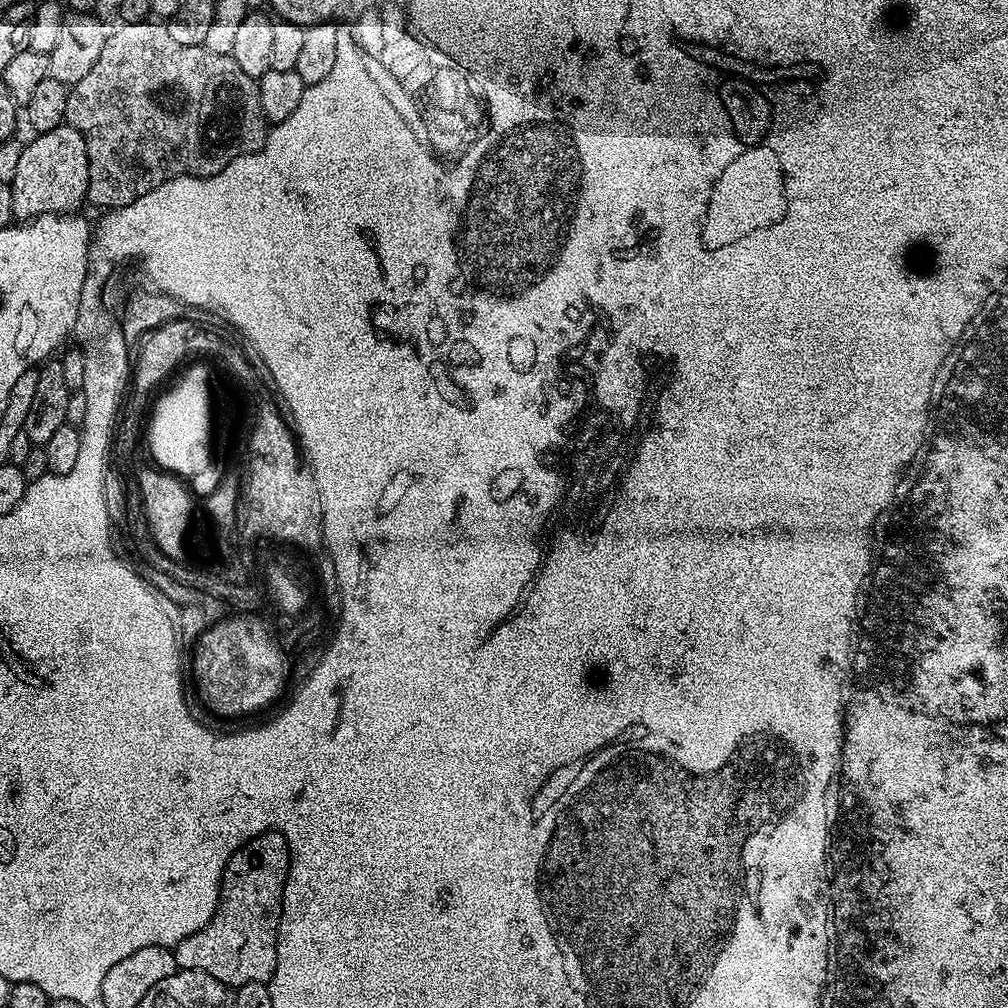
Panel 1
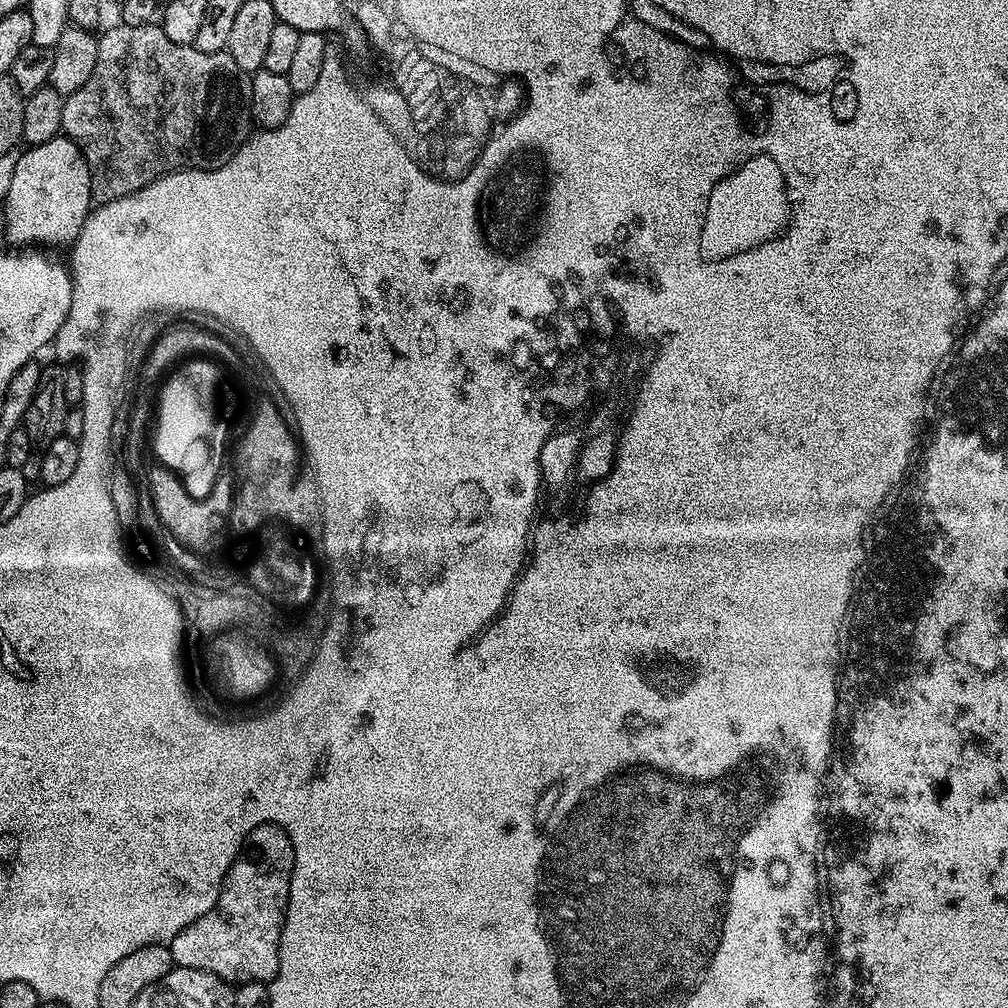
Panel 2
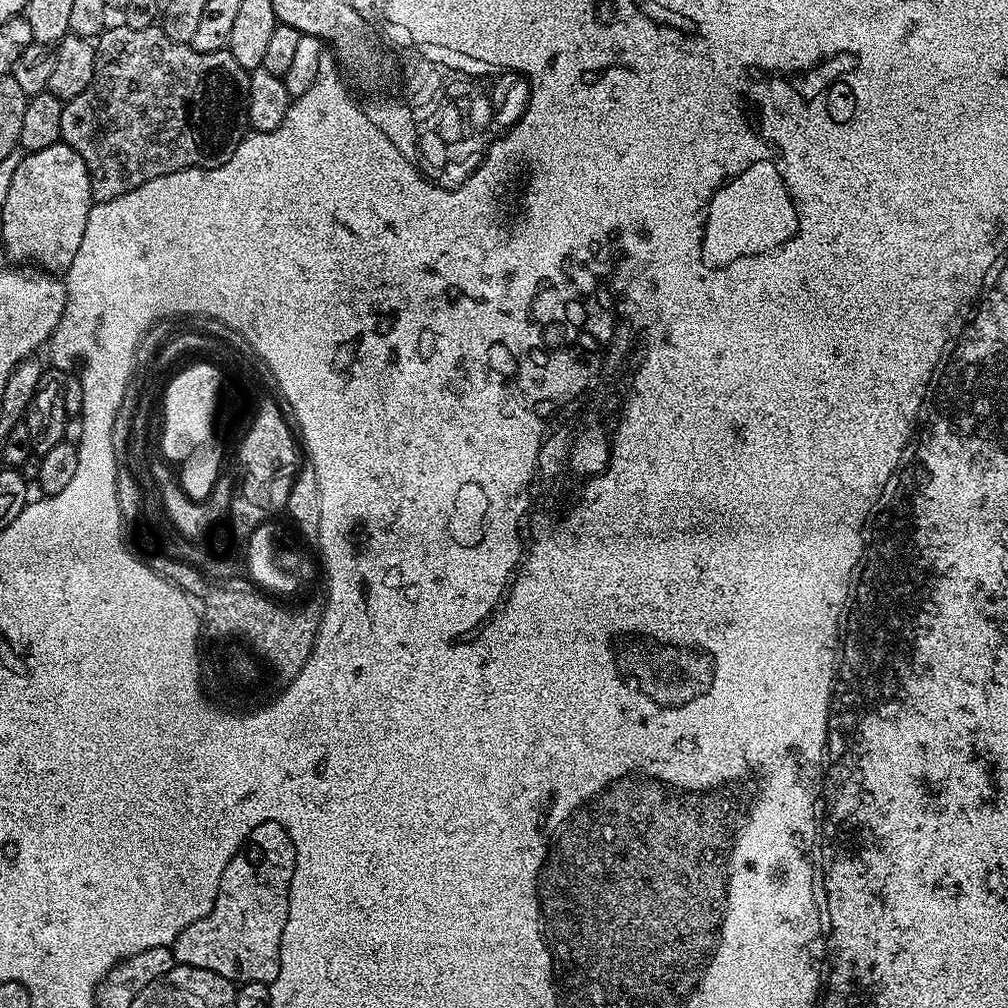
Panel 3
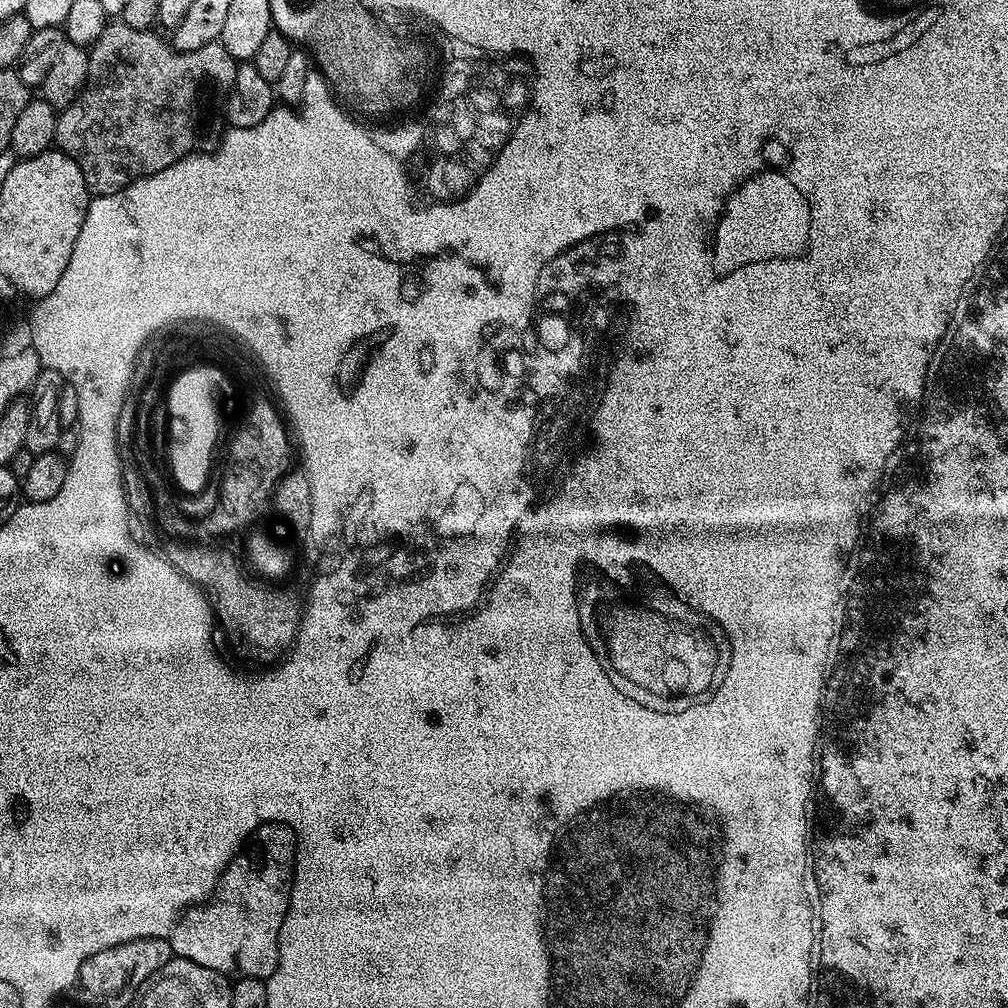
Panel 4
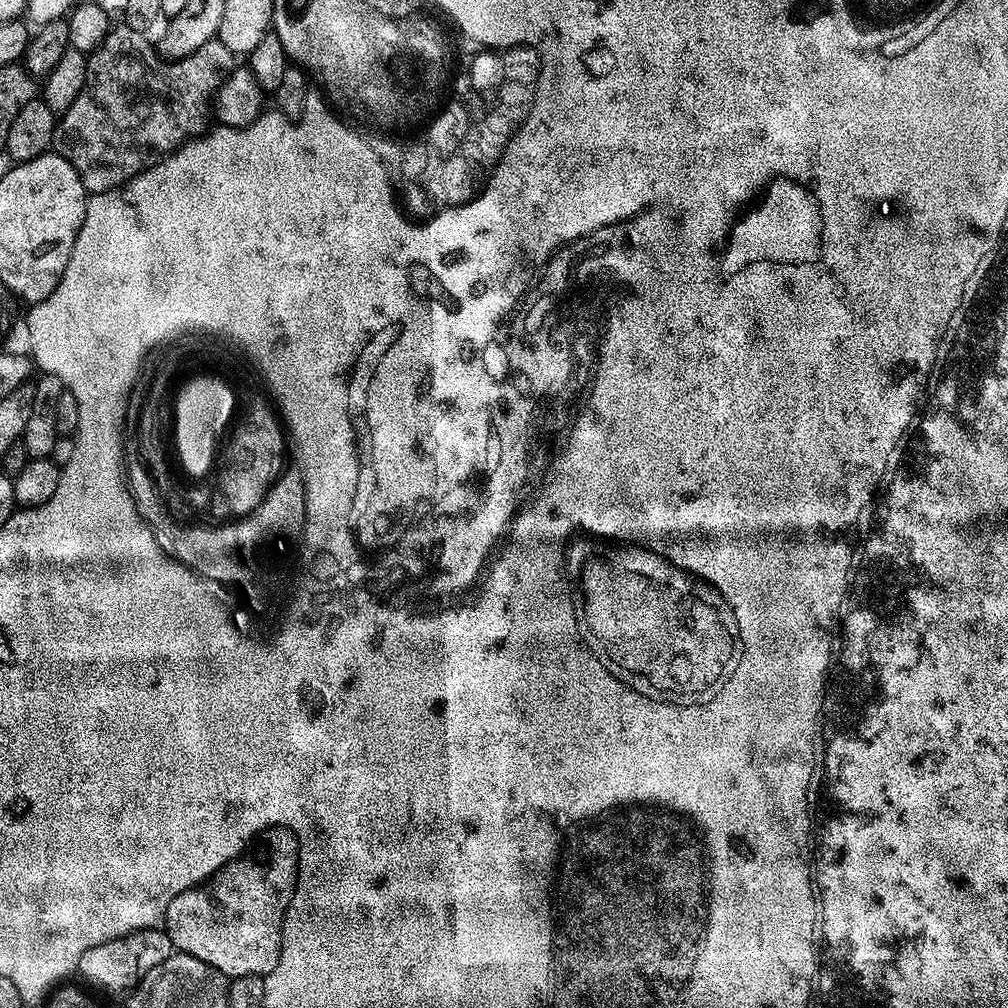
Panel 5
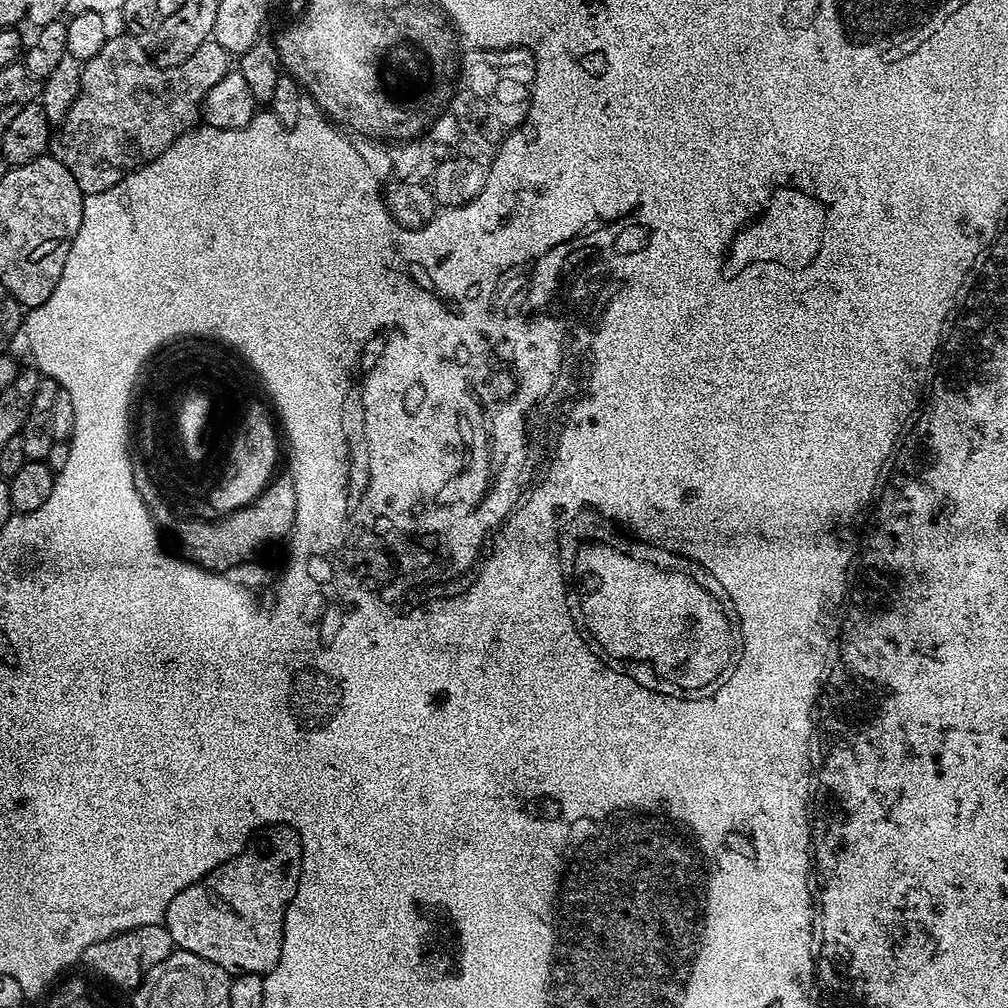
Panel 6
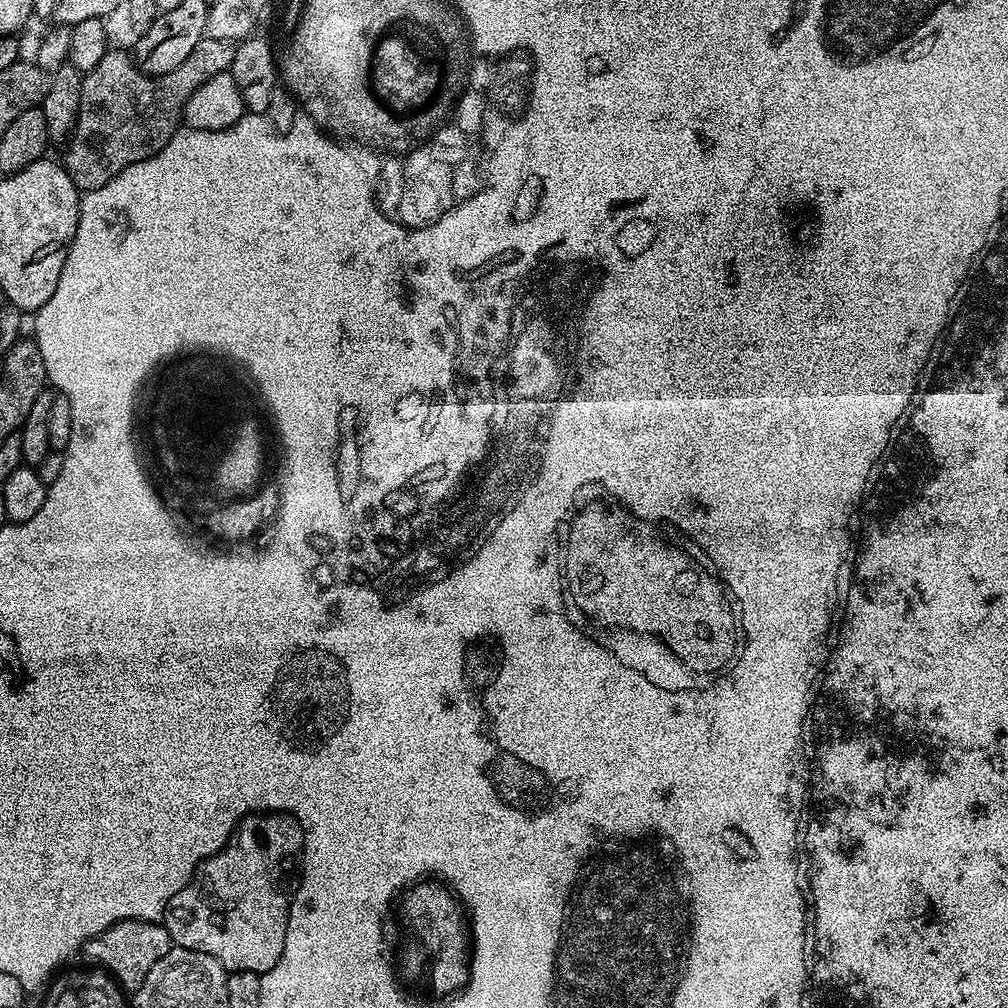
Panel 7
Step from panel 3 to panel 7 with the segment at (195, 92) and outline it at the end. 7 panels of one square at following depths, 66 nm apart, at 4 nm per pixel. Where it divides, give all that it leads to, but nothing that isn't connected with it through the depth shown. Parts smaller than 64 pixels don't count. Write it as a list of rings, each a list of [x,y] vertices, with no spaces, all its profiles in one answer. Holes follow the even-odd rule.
[[[205,36],[198,42],[198,46],[194,46],[194,50],[190,50],[190,58],[186,58],[186,62],[178,66],[178,70],[170,70],[170,74],[161,76],[148,76],[140,71],[131,55],[109,50],[102,58],[102,62],[94,66],[94,70],[83,73],[82,76],[82,94],[76,127],[72,130],[72,135],[66,144],[68,149],[62,157],[64,169],[70,174],[74,186],[80,189],[81,193],[98,190],[106,186],[110,178],[122,174],[126,166],[134,166],[134,162],[142,162],[158,150],[162,150],[166,142],[170,142],[170,138],[181,127],[182,109],[184,103],[190,98],[190,94],[194,94],[194,90],[198,90],[202,82],[210,82],[214,74],[229,71],[234,62],[235,53],[235,47],[229,41],[215,40]]]

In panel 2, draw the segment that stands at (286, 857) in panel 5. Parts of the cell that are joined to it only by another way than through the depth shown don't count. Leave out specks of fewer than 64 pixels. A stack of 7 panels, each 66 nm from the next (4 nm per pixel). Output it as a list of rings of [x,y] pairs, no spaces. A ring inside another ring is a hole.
[[[257,824],[251,828],[246,834],[246,839],[240,853],[236,855],[236,861],[229,868],[228,873],[224,875],[224,883],[220,889],[220,900],[213,906],[209,912],[202,914],[202,918],[198,918],[190,926],[186,926],[186,930],[182,930],[173,940],[170,941],[172,950],[172,962],[178,968],[193,968],[194,970],[206,970],[210,974],[214,974],[218,978],[228,981],[229,985],[239,986],[241,984],[268,984],[278,974],[278,962],[280,961],[280,935],[282,934],[282,926],[284,925],[284,912],[290,907],[290,882],[292,881],[292,871],[294,870],[294,862],[296,855],[292,849],[290,838],[285,834],[284,830],[276,824]]]

